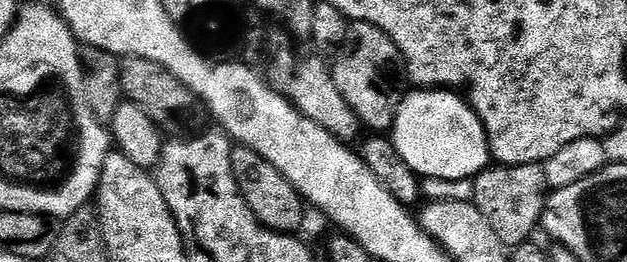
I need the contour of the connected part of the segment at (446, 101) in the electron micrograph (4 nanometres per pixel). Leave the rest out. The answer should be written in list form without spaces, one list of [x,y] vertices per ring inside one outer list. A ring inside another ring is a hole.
[[[453,90],[410,91],[399,106],[391,139],[403,162],[425,180],[472,180],[491,164],[483,122],[464,95]]]

